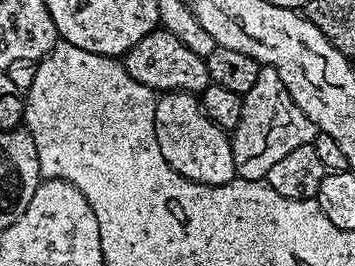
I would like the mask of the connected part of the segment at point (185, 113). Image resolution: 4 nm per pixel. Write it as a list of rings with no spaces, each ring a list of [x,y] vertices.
[[[165,92],[155,102],[157,146],[165,154],[165,162],[177,174],[198,184],[221,186],[236,179],[231,138],[216,126],[203,109],[200,97],[190,92]]]

